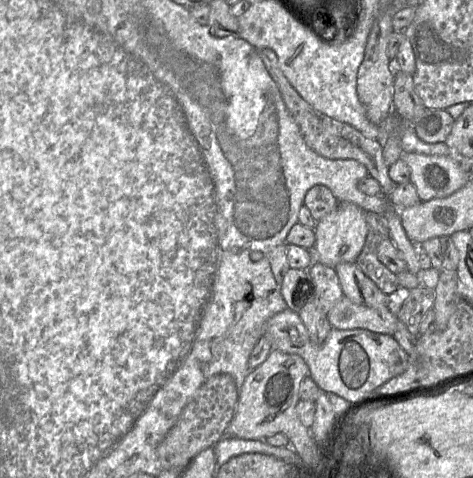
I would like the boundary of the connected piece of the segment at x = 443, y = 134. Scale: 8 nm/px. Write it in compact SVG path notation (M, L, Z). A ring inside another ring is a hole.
M427 108L422 118L413 124L413 128L423 142L432 144L446 142L455 119L446 109Z

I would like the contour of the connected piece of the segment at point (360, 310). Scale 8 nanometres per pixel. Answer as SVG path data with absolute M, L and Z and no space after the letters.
M343 296L326 314L336 330L362 328L371 332L392 335L395 333L398 316L390 308L370 308L353 303Z

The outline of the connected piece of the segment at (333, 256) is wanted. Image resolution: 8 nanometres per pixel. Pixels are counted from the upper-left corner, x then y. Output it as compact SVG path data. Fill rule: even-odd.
M339 203L337 208L317 222L315 231L316 260L335 267L340 263L354 263L364 246L368 228L366 212L352 203Z

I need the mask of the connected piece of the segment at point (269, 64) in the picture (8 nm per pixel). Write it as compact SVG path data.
M269 49L257 50L263 64L276 83L283 102L295 122L298 124L306 145L318 155L328 159L354 159L366 166L369 175L381 185L383 195L388 197L396 184L388 174L388 167L383 157L383 145L377 140L366 138L361 132L351 125L330 118L313 109L305 102L295 89L290 85L280 70L275 54Z

